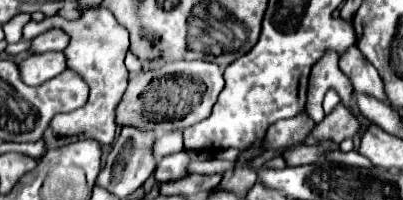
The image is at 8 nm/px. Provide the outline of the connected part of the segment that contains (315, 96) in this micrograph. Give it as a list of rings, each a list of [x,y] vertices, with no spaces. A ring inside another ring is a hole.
[[[325,54],[311,70],[309,94],[307,94],[307,114],[311,118],[313,114],[315,118],[321,118],[321,104],[329,88],[339,94],[347,110],[353,110],[353,86],[351,80],[339,68],[337,60],[339,60],[337,54]]]

